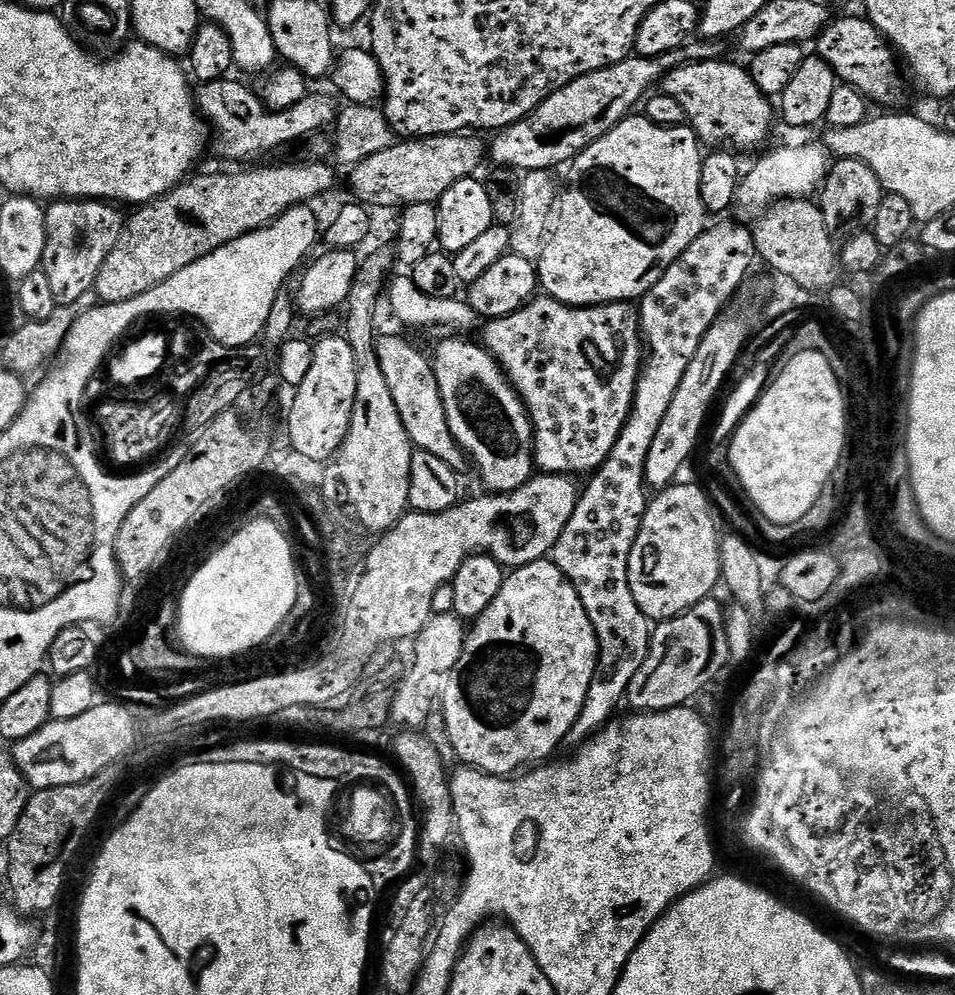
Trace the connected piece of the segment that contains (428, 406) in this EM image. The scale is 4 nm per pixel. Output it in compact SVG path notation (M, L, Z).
M381 335L376 342L376 353L382 366L382 374L390 386L390 394L394 394L394 406L398 406L398 414L413 445L419 451L442 458L446 466L463 473L464 467L469 467L470 461L460 443L452 436L446 420L442 394L438 390L438 378L432 370L429 357L427 355L424 357L410 341L403 340L400 336Z

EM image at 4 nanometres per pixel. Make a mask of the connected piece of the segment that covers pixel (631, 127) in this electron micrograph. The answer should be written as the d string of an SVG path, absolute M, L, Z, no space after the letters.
M629 115L618 126L614 126L602 138L598 138L589 148L577 154L571 161L568 172L568 185L563 185L560 193L560 210L556 218L556 233L552 241L542 250L538 261L538 284L547 295L553 296L558 302L570 304L574 308L591 308L594 304L618 304L621 302L636 302L666 274L666 270L680 255L688 249L690 242L698 238L706 227L706 213L702 202L702 145L696 138L696 133L691 127L664 127L655 124L643 115Z

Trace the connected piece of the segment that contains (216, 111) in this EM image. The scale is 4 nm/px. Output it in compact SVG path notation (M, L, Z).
M233 78L215 80L200 84L194 99L200 115L210 125L211 131L220 135L220 152L228 160L248 160L263 152L272 152L283 144L292 144L311 132L331 129L337 120L338 105L328 96L309 94L294 106L281 112L273 112L264 107L261 97L256 96L244 84Z

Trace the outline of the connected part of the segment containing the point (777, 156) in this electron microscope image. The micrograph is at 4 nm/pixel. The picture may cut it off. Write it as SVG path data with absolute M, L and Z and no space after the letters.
M819 143L816 144L800 144L797 148L765 151L765 156L749 172L747 169L743 173L740 186L736 190L735 207L740 208L739 219L744 222L755 222L780 200L811 197L823 185L830 167L828 149Z

